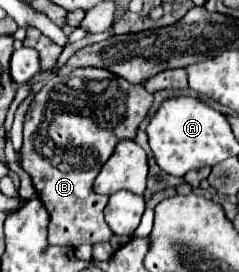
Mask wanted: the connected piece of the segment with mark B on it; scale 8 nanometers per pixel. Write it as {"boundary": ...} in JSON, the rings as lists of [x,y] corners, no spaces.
{"boundary":[[[98,67],[56,73],[34,95],[24,117],[20,165],[30,175],[40,201],[50,213],[48,243],[78,247],[82,243],[110,241],[112,231],[102,215],[108,197],[96,195],[92,183],[102,163],[114,153],[116,143],[136,137],[136,129],[150,111],[152,101],[154,97],[142,85],[128,83]]]}

